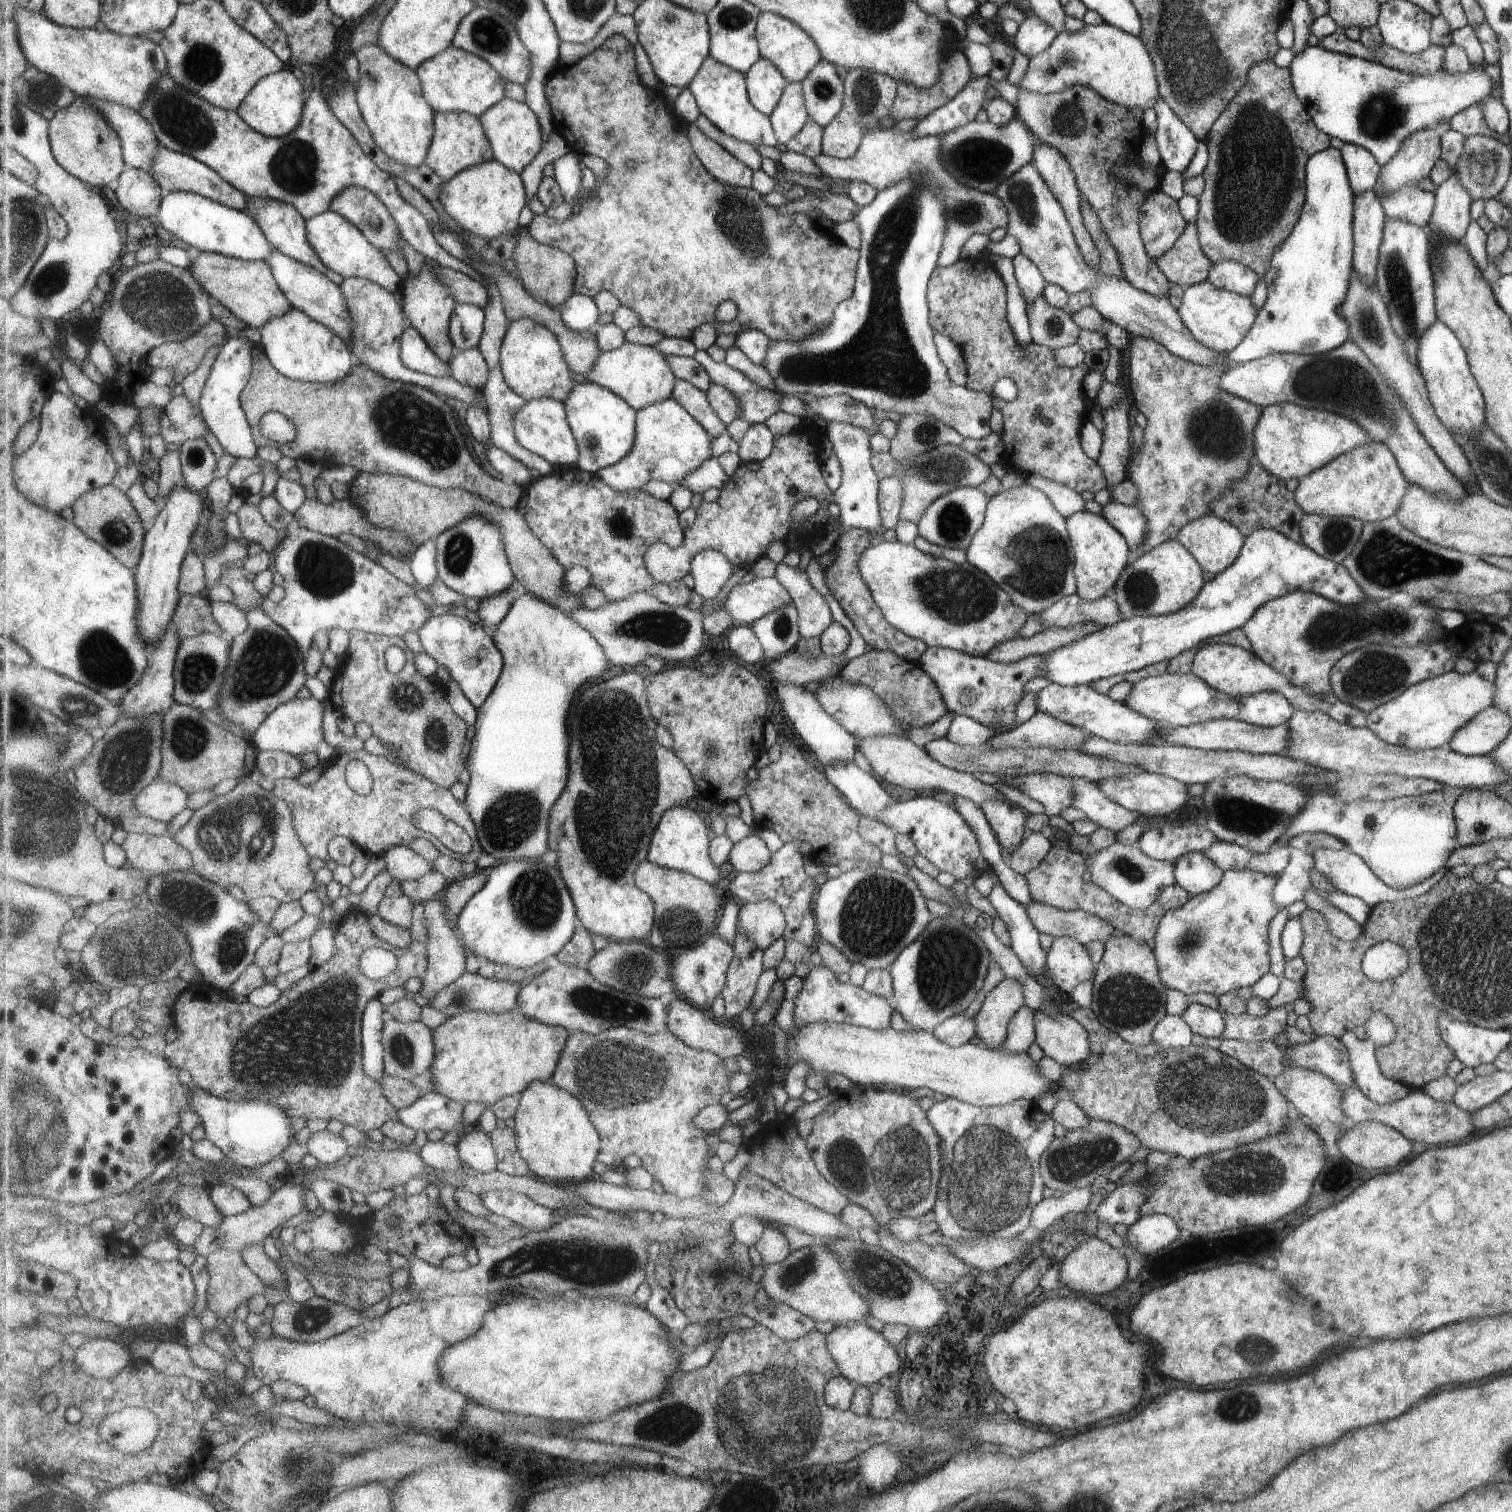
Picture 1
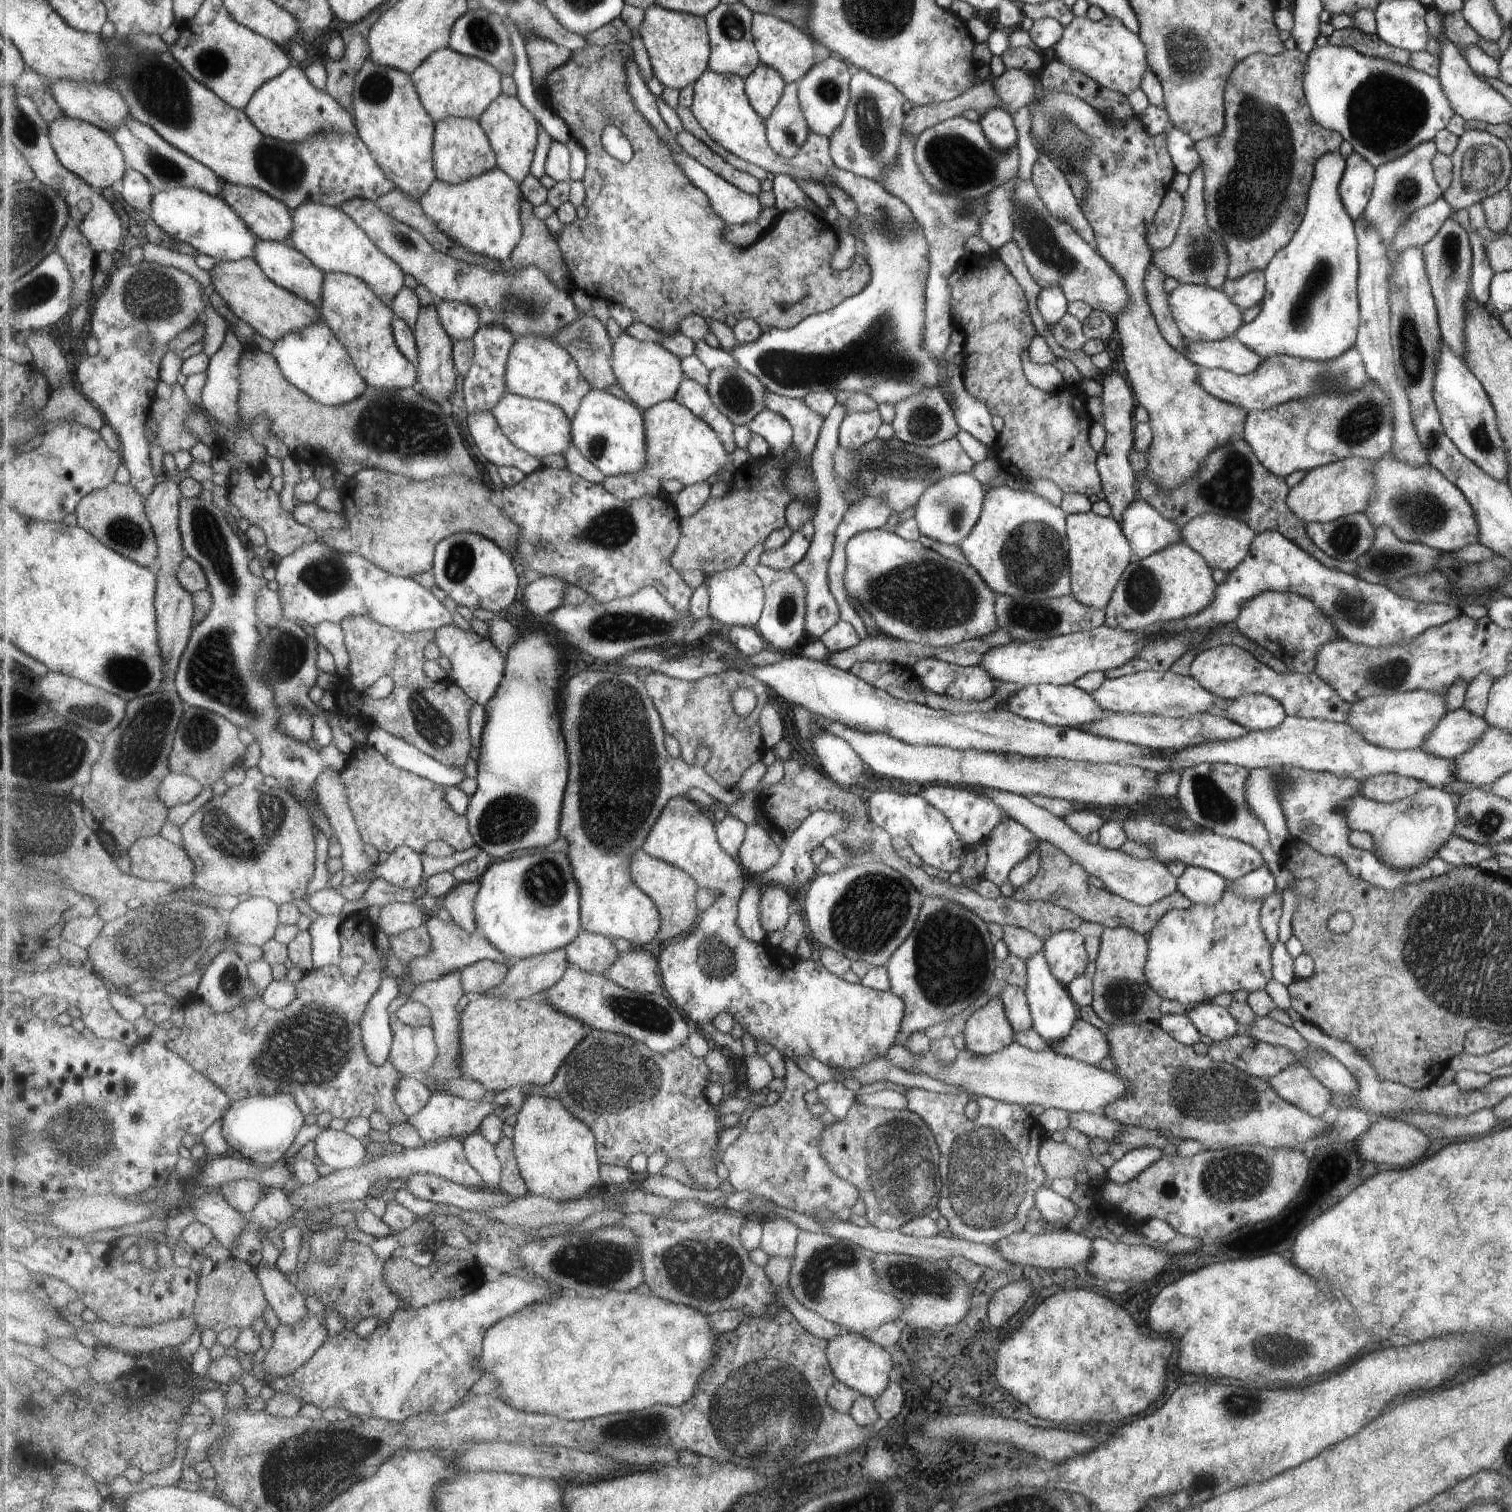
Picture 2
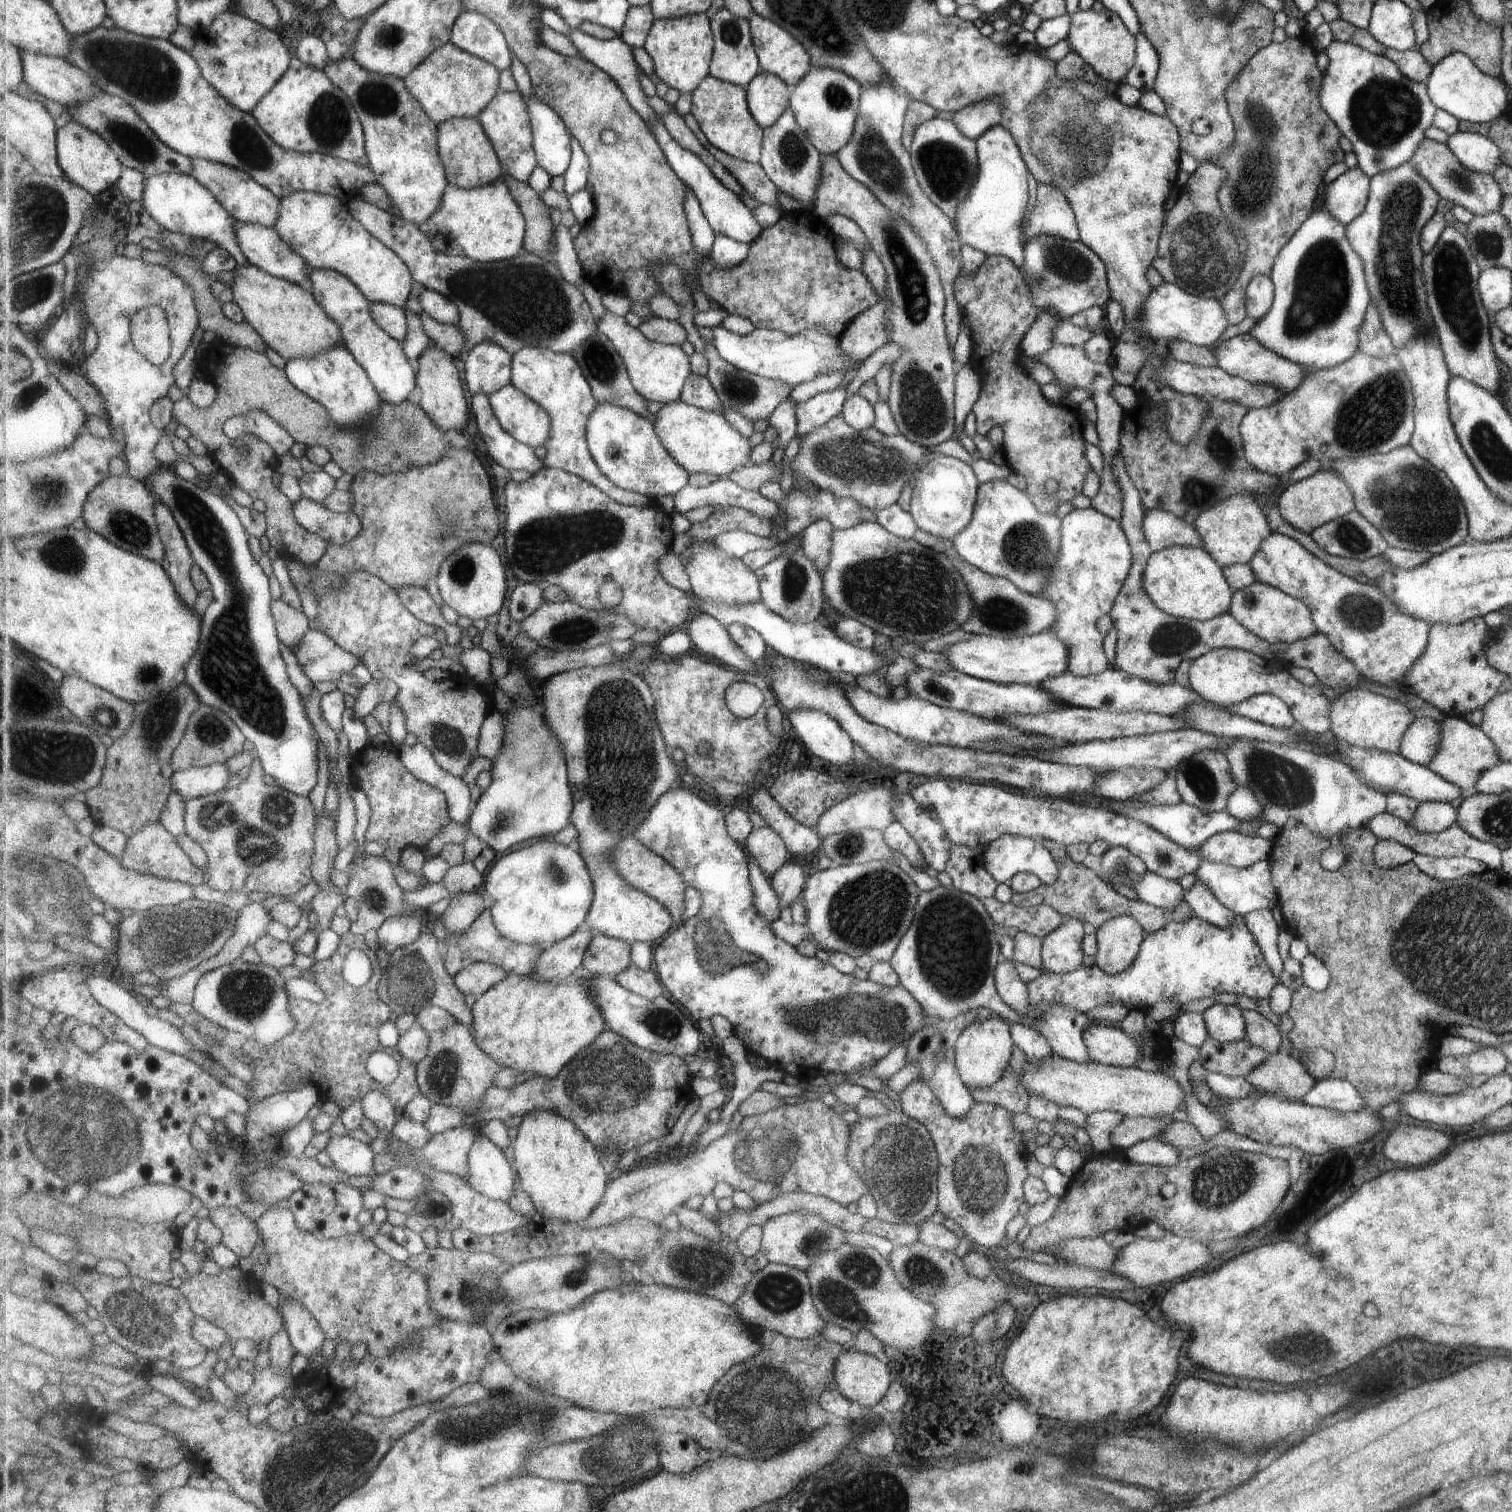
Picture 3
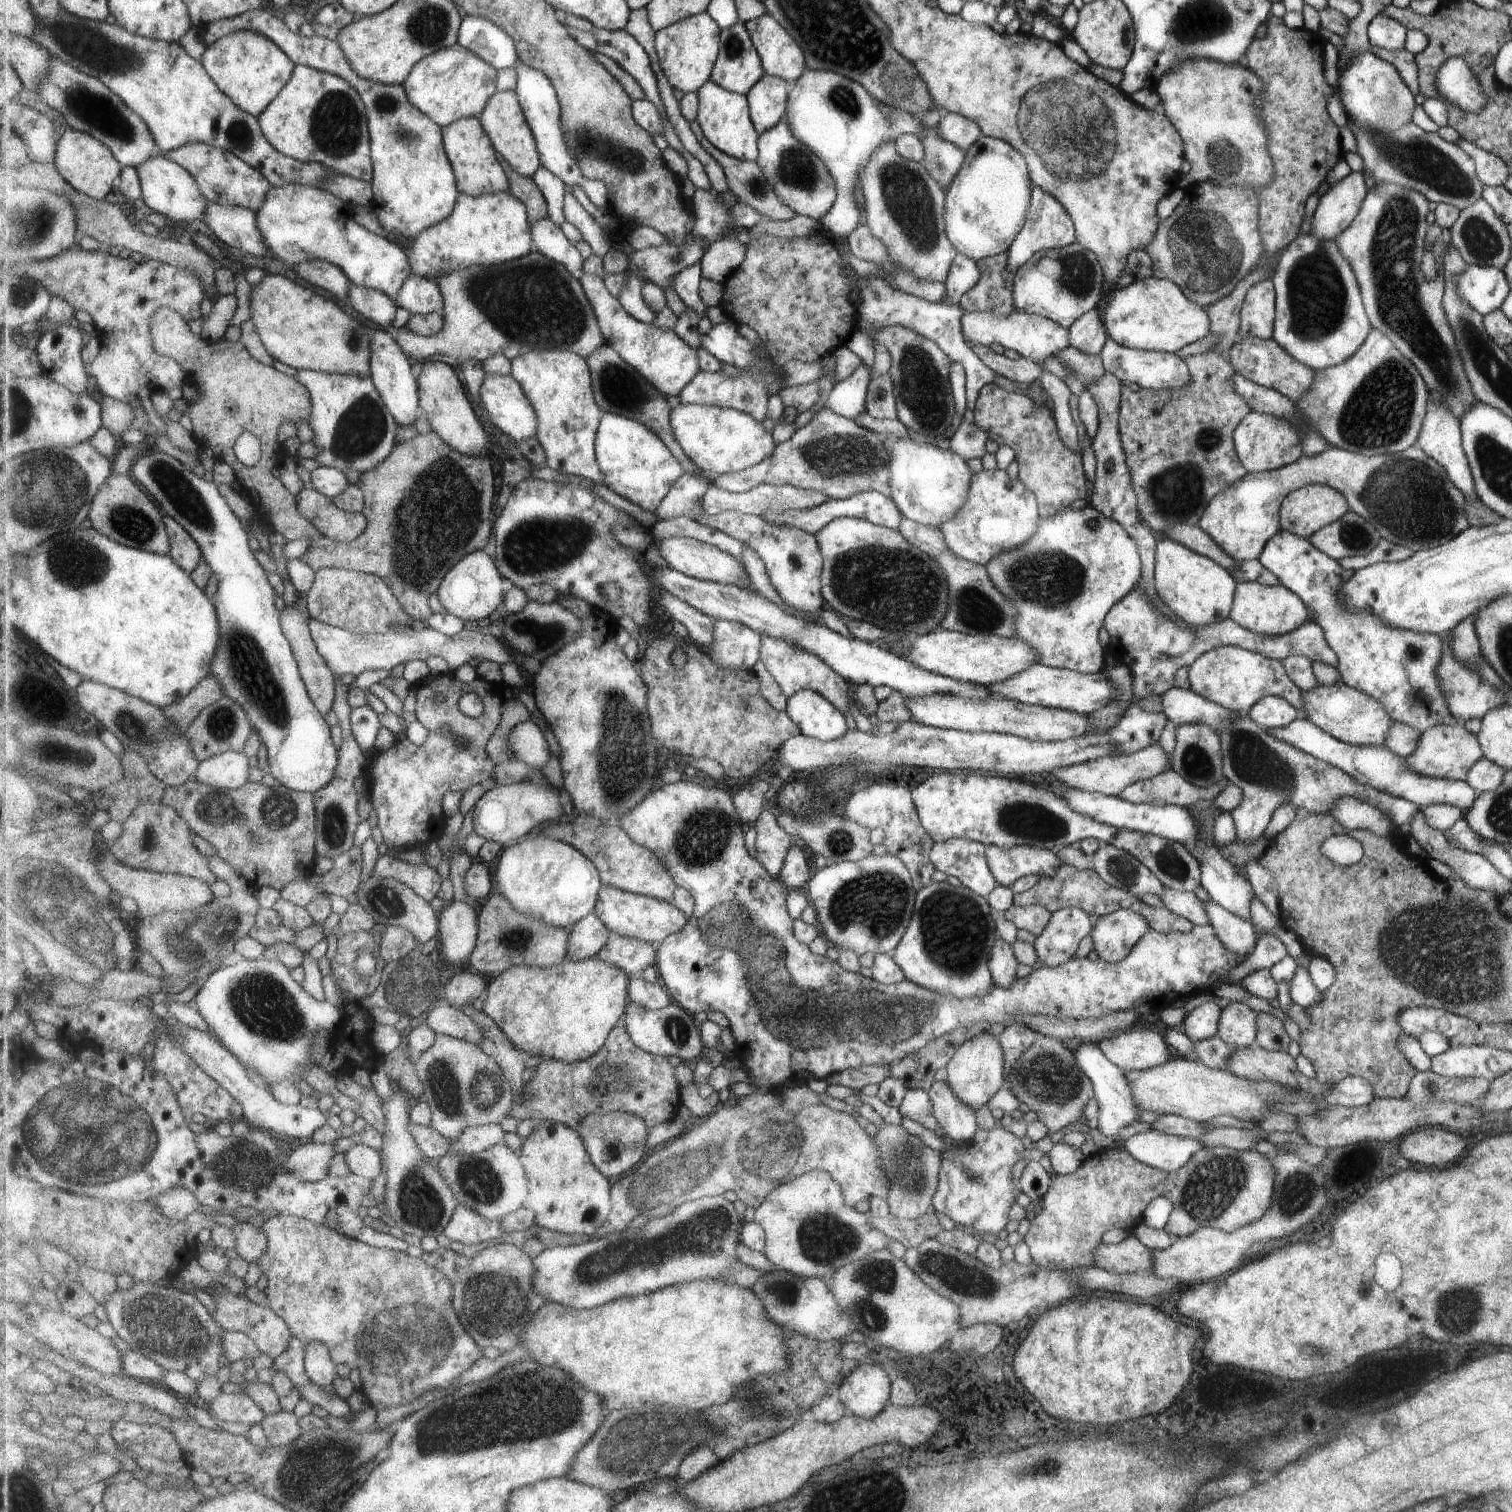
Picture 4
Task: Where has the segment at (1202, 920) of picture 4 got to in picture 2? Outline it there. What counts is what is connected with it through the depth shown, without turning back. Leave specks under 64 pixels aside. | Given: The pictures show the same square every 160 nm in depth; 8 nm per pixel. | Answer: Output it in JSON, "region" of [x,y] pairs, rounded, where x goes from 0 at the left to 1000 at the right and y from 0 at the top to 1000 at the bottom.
{"region":[[[638,521],[654,527],[669,540],[683,550],[686,557],[691,556],[702,562],[712,571],[714,571],[720,579],[725,579],[729,583],[729,587],[740,592],[751,599],[757,599],[774,591],[778,588],[778,581],[773,577],[771,571],[763,567],[753,568],[742,563],[741,562],[731,562],[727,558],[720,558],[714,552],[711,551],[703,542],[695,539],[691,535],[683,532],[678,526],[667,523],[661,523],[651,521]]]}

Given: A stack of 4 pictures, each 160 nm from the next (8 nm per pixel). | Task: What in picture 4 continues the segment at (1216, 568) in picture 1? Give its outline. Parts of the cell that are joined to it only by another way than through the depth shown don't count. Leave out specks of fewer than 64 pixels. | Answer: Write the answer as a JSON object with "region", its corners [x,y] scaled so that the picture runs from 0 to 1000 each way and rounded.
{"region":[[[936,294],[925,300],[906,302],[878,295],[878,298],[870,302],[861,300],[859,304],[849,309],[823,313],[822,316],[814,319],[802,329],[796,336],[792,348],[818,372],[831,370],[835,364],[836,360],[847,351],[846,336],[849,328],[855,323],[868,319],[879,321],[884,323],[891,329],[892,336],[895,339],[902,342],[905,347],[911,349],[913,356],[922,360],[931,362],[935,365],[956,360],[972,348],[969,339],[969,327],[962,323],[955,310]]]}

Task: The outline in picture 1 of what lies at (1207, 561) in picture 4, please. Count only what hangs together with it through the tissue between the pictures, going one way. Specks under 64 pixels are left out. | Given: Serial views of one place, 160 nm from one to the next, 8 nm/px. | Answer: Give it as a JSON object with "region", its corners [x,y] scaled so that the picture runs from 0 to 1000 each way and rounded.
{"region":[[[778,356],[765,360],[759,365],[753,368],[747,374],[744,374],[735,389],[734,395],[738,397],[742,409],[757,407],[771,407],[791,396],[796,388],[794,383],[795,376],[788,368],[786,363]]]}

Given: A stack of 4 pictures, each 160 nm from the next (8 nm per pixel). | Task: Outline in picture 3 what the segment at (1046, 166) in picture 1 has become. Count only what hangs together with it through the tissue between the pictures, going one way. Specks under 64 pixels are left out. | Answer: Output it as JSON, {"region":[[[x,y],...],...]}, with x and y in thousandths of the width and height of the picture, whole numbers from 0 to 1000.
{"region":[[[685,122],[685,134],[678,149],[678,161],[686,155],[712,159],[714,157],[711,141],[706,130],[696,122]]]}

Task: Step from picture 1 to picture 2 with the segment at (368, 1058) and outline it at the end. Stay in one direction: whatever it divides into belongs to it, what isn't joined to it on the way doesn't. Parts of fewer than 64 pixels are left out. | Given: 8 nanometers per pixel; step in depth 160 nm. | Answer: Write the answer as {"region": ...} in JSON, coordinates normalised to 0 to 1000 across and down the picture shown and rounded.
{"region":[[[255,646],[250,655],[244,662],[239,675],[244,701],[250,706],[253,706],[258,700],[261,683],[259,680],[260,671],[257,670],[257,664],[265,657],[265,649],[261,646]]]}

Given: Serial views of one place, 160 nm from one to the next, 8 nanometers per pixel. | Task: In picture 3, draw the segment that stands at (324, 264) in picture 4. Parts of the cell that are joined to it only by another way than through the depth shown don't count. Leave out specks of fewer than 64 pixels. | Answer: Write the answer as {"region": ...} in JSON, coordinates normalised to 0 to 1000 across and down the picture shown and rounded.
{"region":[[[208,178],[205,181],[207,194],[215,206],[225,214],[228,226],[231,232],[245,249],[253,266],[263,268],[269,265],[276,254],[276,245],[268,234],[265,226],[260,224],[249,214],[246,208],[246,199],[229,183],[220,178]]]}

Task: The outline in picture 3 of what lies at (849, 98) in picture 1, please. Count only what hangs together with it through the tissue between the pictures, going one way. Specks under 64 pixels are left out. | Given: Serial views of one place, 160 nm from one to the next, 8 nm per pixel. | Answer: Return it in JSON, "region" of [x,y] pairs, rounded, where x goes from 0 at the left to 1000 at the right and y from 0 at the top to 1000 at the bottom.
{"region":[[[588,52],[578,56],[569,56],[569,58],[568,73],[567,73],[565,86],[563,87],[563,92],[558,95],[558,98],[552,103],[556,111],[562,117],[573,123],[579,129],[579,131],[587,138],[587,141],[599,145],[601,149],[609,157],[621,181],[622,192],[625,194],[625,209],[624,210],[625,210],[625,214],[628,216],[628,228],[631,229],[636,210],[634,201],[631,198],[631,187],[633,181],[636,179],[636,174],[637,174],[637,170],[635,167],[637,161],[627,143],[625,143],[625,141],[622,140],[622,138],[620,138],[620,136],[617,135],[616,132],[614,132],[614,130],[610,127],[607,120],[608,116],[604,107],[604,103],[602,99],[596,96],[596,82],[599,71],[601,69],[600,65],[593,61],[593,58]]]}

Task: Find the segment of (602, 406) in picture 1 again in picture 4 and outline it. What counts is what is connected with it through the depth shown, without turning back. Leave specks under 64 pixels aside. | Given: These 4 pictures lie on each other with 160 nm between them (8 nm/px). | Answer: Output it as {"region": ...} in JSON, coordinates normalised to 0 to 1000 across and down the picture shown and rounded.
{"region":[[[401,272],[394,287],[394,304],[403,323],[432,339],[452,313],[454,313],[444,297],[427,280]]]}

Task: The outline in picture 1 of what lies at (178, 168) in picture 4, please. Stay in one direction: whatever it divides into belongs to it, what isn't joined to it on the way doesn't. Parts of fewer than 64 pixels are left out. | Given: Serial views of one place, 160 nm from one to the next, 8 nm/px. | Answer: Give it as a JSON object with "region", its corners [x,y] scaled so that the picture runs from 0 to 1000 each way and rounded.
{"region":[[[114,126],[109,128],[104,143],[112,153],[125,161],[128,167],[142,167],[164,173],[177,173],[182,167],[177,156],[166,142],[130,128]]]}

